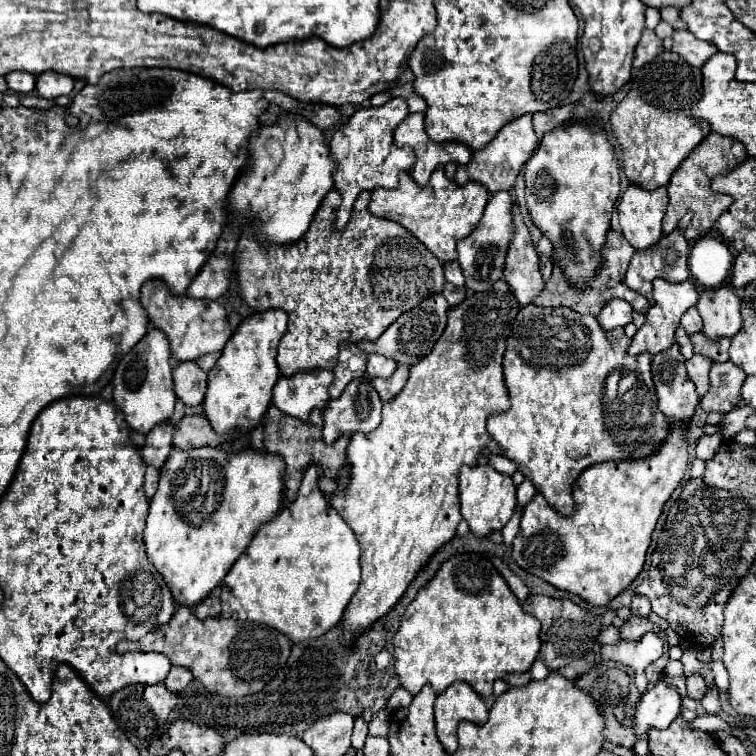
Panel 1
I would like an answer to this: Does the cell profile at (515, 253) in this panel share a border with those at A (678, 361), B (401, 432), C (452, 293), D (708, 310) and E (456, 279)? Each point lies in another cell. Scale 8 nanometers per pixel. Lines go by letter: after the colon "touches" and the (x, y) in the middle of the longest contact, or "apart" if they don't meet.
A: apart
B: touches (511, 291)
C: apart
D: apart
E: apart

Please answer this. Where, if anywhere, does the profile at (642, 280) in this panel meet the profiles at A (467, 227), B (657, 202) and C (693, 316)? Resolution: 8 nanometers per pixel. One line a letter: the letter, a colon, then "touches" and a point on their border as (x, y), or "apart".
A: apart
B: touches (651, 245)
C: apart

